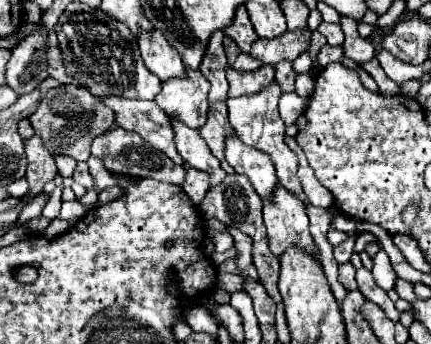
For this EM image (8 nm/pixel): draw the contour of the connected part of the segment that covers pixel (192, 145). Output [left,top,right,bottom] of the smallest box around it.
[170,117,226,187]

